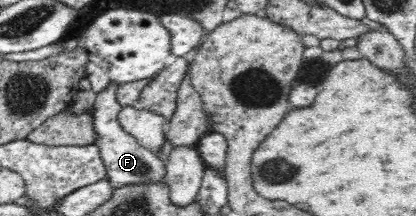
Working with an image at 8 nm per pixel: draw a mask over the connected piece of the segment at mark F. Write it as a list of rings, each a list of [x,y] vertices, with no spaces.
[[[111,81],[102,91],[98,92],[97,100],[92,108],[94,114],[94,127],[98,134],[94,142],[99,147],[101,158],[107,169],[108,181],[117,187],[127,185],[156,185],[165,183],[166,161],[161,160],[153,151],[141,146],[139,141],[123,130],[118,121],[122,104],[116,97],[116,83]]]

